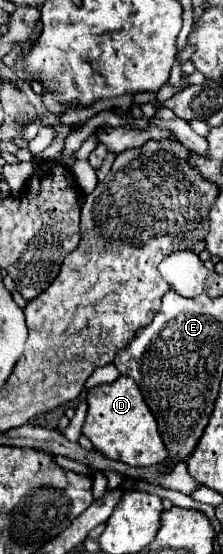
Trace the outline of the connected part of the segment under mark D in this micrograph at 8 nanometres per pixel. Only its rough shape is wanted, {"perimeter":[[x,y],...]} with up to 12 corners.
{"perimeter":[[136,382],[88,390],[82,434],[136,468],[168,450]]}

